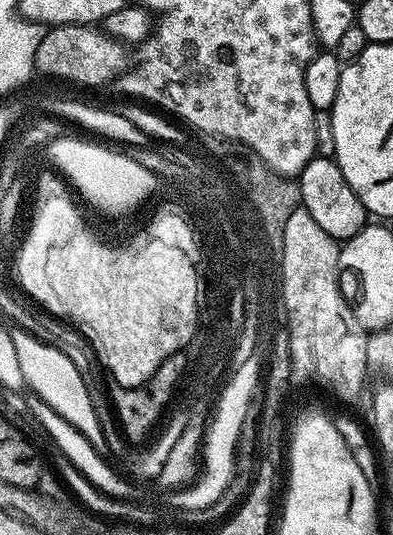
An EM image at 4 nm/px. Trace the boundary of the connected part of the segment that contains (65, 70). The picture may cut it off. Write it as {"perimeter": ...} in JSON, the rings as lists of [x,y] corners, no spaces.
{"perimeter":[[[54,25],[38,43],[35,72],[45,73],[48,77],[61,77],[76,85],[104,85],[107,81],[115,82],[125,72],[124,53],[125,46],[99,28],[91,25]]]}

